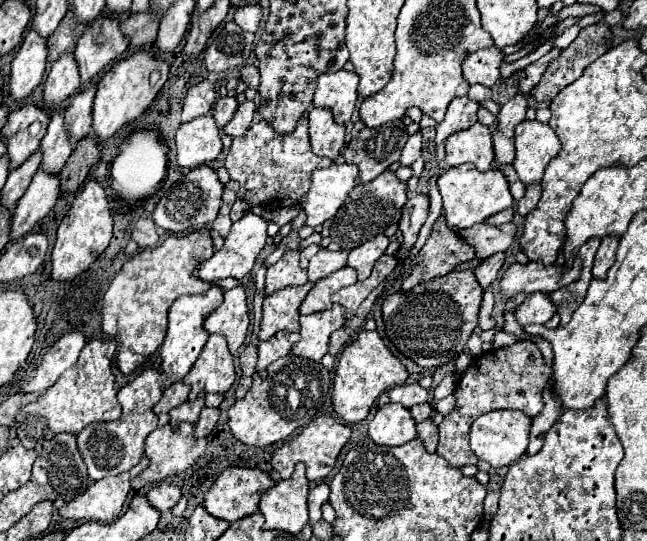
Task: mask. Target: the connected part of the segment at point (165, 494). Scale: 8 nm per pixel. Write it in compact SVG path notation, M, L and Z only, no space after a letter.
M155 484L149 492L147 492L147 498L151 502L153 508L160 512L170 510L179 502L181 498L181 488L175 486L175 484Z

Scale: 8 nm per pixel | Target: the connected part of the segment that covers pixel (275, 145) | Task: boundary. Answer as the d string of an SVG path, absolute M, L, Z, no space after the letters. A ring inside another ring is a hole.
M305 116L297 122L293 134L289 136L273 136L273 134L275 134L273 128L265 120L261 120L253 124L247 130L247 134L233 138L229 154L225 158L225 168L229 176L241 184L237 202L231 208L233 222L237 222L253 206L269 206L269 208L295 206L311 186L311 172L315 168L327 168L333 164L329 158L319 158L311 152ZM267 202L279 202L279 204L267 204Z

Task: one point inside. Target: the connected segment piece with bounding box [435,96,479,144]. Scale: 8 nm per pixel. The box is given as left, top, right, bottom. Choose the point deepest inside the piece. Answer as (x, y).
(462, 113)

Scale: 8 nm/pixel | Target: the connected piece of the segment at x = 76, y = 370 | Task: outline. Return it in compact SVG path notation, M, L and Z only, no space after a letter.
M89 340L79 354L79 360L69 368L45 394L33 404L19 408L17 412L17 438L25 448L37 448L43 440L51 440L61 432L79 432L91 422L109 422L121 416L121 404L117 402L115 376L111 372L111 360L115 356L115 340Z

